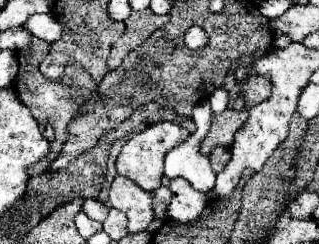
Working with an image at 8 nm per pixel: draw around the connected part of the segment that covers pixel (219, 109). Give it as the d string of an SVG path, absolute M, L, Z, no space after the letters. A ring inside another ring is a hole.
M223 87L215 89L213 95L209 97L209 103L211 103L213 113L223 113L227 109L227 105L229 105L229 93Z

